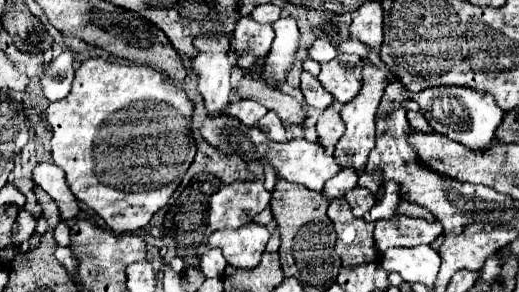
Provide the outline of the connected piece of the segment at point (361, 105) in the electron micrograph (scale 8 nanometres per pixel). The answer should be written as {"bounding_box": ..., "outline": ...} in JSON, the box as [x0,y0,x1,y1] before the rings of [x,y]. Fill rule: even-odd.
{"bounding_box":[334,61,388,173],"outline":[[[364,61],[364,73],[362,73],[362,89],[356,97],[356,101],[350,101],[348,105],[342,107],[340,111],[340,117],[342,121],[346,123],[346,131],[344,135],[340,137],[340,141],[336,143],[336,149],[334,149],[334,159],[340,167],[352,167],[356,169],[358,173],[362,173],[366,161],[368,161],[368,153],[374,149],[374,119],[376,119],[376,107],[384,95],[384,89],[388,85],[388,79],[384,75],[384,71],[376,69],[372,63]]]}

